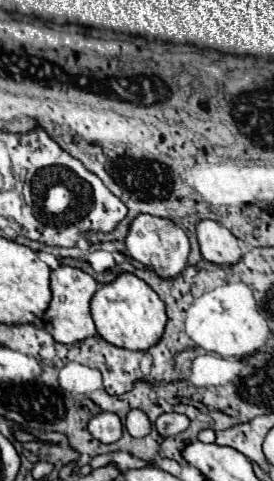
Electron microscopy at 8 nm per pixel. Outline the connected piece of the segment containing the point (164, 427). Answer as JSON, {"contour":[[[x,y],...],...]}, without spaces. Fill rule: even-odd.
{"contour":[[[164,413],[158,417],[154,427],[158,429],[158,433],[162,437],[168,437],[168,435],[186,431],[190,427],[190,419],[186,419],[186,415],[182,415],[182,413]]]}

